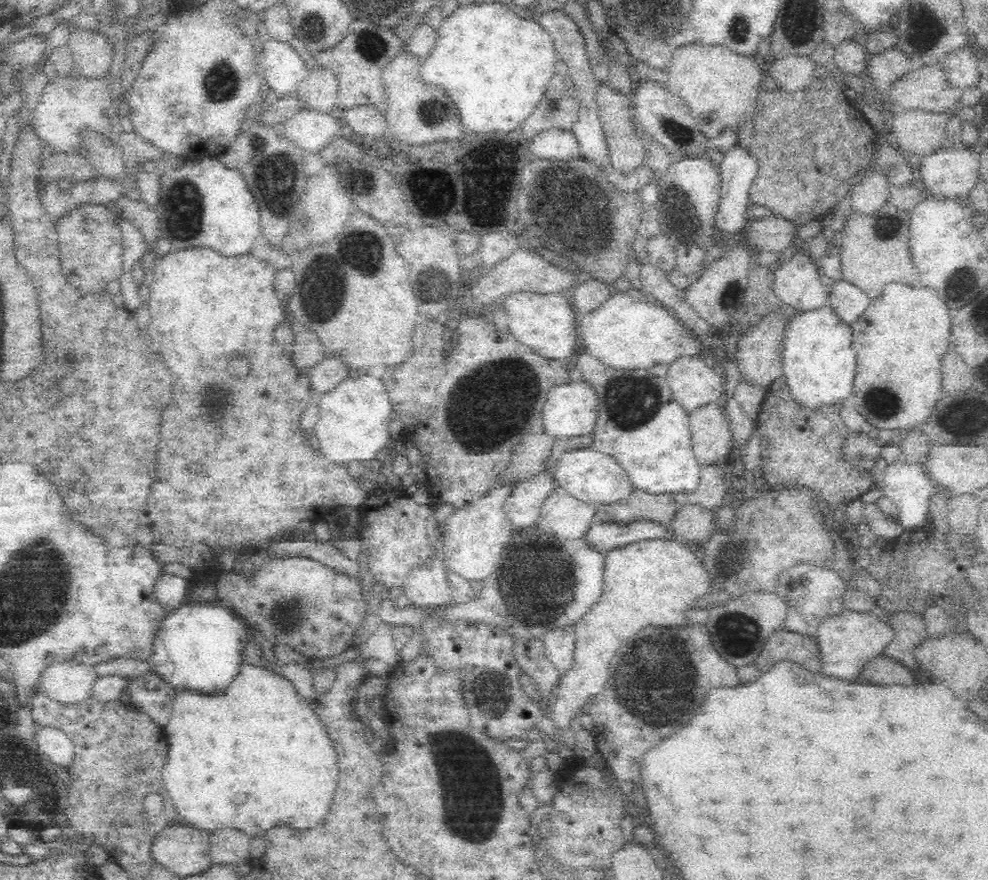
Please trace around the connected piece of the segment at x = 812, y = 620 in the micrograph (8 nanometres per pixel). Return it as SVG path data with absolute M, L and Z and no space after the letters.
M798 563L783 570L776 579L774 592L786 601L788 610L781 628L813 637L822 621L845 610L844 593L851 584L838 576L837 568L820 568L814 563Z

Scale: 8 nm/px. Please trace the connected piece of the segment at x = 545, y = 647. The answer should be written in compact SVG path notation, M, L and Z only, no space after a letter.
M566 626L566 628L558 628L554 632L545 632L541 636L540 645L542 645L542 651L548 657L548 659L554 662L554 666L564 672L568 668L568 664L572 662L572 648L574 648L574 630L572 626Z

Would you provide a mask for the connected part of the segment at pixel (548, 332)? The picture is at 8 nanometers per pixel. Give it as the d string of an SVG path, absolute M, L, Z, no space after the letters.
M512 294L504 300L504 310L508 314L508 320L506 328L510 328L510 332L524 344L532 346L538 354L546 356L546 358L561 359L565 362L569 362L569 358L572 354L572 346L577 339L577 335L574 336L574 320L572 320L572 308L570 304L560 296L560 294L546 294L546 296L538 296L538 294Z

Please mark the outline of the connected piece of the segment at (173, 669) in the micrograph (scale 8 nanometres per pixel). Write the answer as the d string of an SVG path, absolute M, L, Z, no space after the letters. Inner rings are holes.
M186 600L179 606L182 608L174 608L168 616L160 620L160 624L156 624L152 628L150 636L150 652L146 656L146 664L148 664L148 674L152 677L166 678L166 682L174 688L170 688L174 694L180 690L188 690L188 692L196 692L196 694L208 694L208 696L216 696L216 694L224 694L226 688L230 686L230 682L234 680L234 676L238 674L240 666L242 666L242 651L252 638L251 630L248 630L248 623L238 617L234 610L226 610L222 606L202 606L202 604L186 604Z

